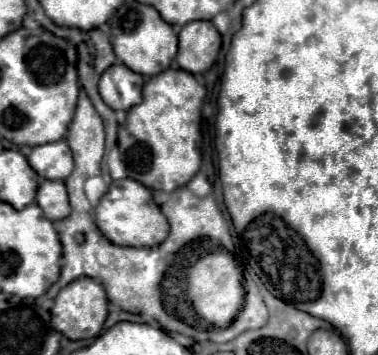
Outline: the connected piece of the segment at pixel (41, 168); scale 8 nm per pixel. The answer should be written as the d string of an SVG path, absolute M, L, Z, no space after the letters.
M65 139L37 145L29 155L29 165L39 173L43 179L63 181L73 171L73 157L71 149Z

